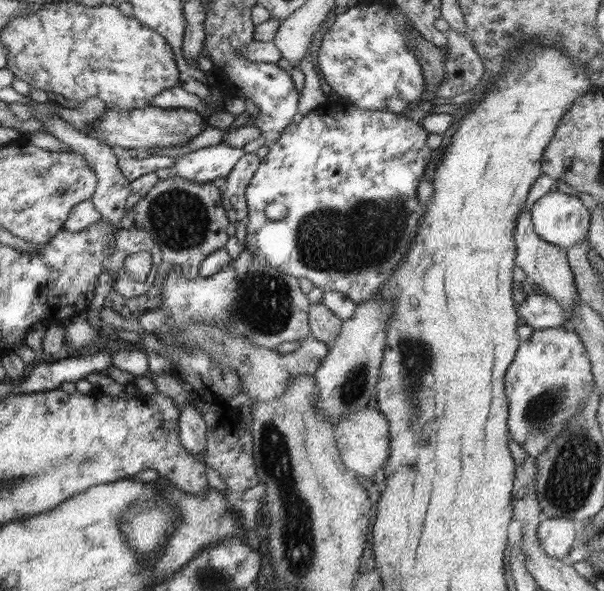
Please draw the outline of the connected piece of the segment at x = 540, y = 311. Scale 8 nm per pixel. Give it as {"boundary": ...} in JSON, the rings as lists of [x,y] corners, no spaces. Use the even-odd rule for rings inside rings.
{"boundary":[[[540,292],[527,295],[524,302],[517,307],[520,313],[520,322],[530,325],[535,331],[542,329],[566,328],[573,331],[573,324],[566,323],[564,309],[552,299]]]}

